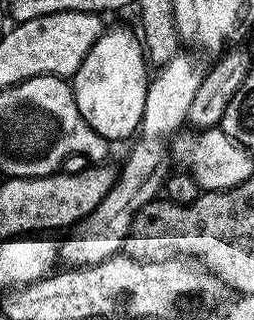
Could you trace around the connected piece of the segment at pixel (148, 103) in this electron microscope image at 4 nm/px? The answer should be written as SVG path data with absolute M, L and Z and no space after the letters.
M183 51L176 54L173 59L169 59L169 63L158 66L156 73L159 74L156 77L154 74L147 82L143 118L139 124L137 136L130 142L130 145L132 144L131 150L128 151L123 166L118 166L115 186L109 191L109 195L105 195L105 199L101 199L101 203L97 203L95 210L84 221L79 222L64 236L68 236L64 241L60 240L58 242L59 261L64 266L96 265L110 257L120 256L124 252L127 237L131 234L131 224L137 215L137 211L141 211L141 207L145 207L149 202L156 200L164 188L169 176L169 168L167 169L167 161L169 165L169 146L176 134L187 125L189 107L193 104L193 95L197 95L197 87L201 87L204 72L204 66L201 67L193 58L186 57L186 52Z

